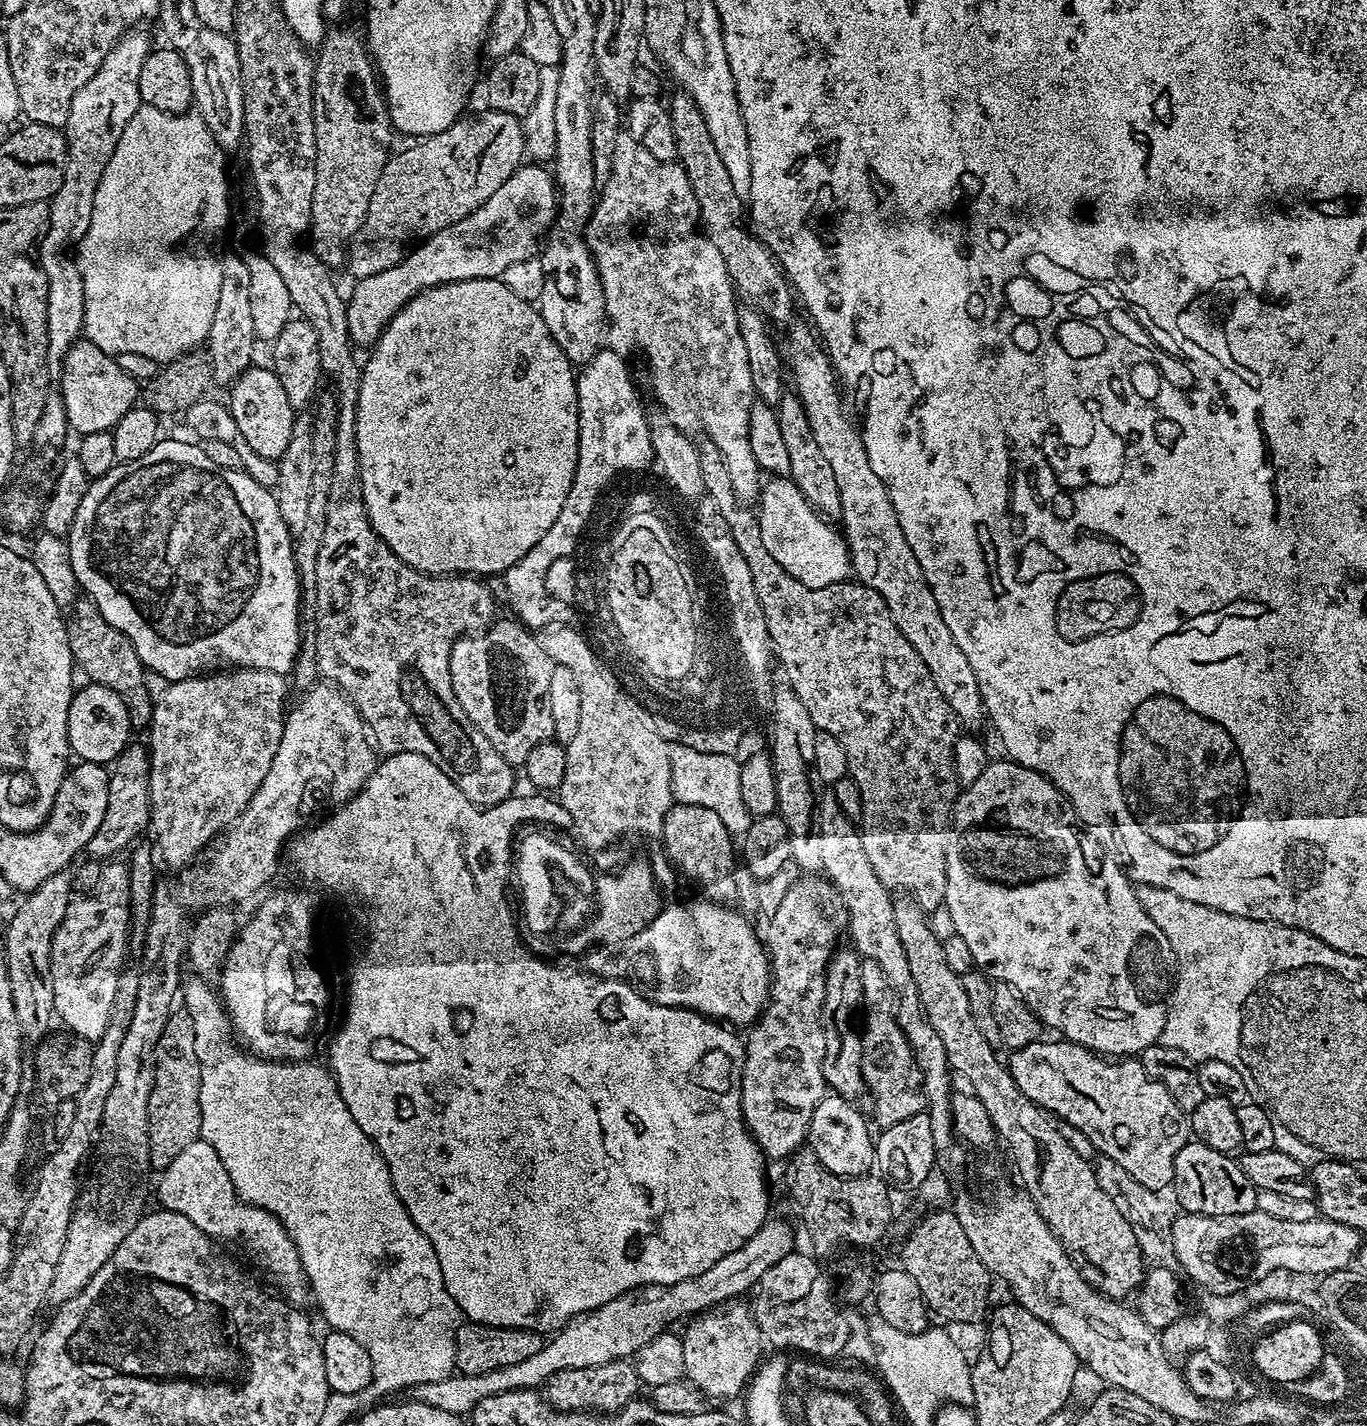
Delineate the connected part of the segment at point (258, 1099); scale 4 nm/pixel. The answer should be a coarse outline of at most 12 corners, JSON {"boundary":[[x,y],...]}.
{"boundary":[[181,967],[200,1139],[296,1243],[371,1395],[461,1310],[331,1071],[261,1060]]}

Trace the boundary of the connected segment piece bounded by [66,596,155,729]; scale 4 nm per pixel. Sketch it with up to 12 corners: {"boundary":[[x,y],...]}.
{"boundary":[[87,596],[68,619],[75,665],[122,698],[133,728],[154,698],[133,643]]}

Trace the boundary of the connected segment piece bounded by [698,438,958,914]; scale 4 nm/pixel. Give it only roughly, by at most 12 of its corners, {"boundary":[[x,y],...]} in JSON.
{"boundary":[[704,438],[783,679],[846,752],[874,873],[944,904],[958,721],[882,594],[807,588]]}

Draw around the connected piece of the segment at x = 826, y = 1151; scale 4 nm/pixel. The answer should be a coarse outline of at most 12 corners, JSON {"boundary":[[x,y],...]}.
{"boundary":[[826,1094],[807,1143],[839,1176],[871,1173],[869,1121],[853,1101]]}

